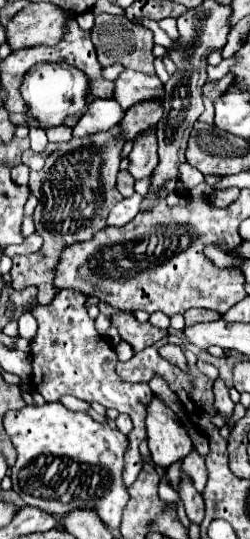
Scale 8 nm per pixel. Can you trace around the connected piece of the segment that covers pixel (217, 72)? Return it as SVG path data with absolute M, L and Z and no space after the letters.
M232 57L232 59L222 61L218 67L208 67L208 79L210 79L210 81L216 81L216 79L224 77L224 75L228 73L228 69L230 69L230 65L232 65L232 63L234 63L234 57Z

